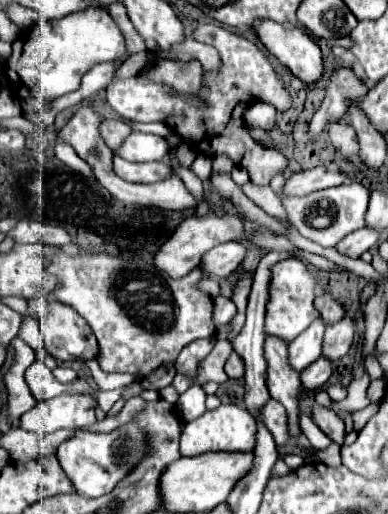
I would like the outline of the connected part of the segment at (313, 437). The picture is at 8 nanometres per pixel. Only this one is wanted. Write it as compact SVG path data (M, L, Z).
M300 414L300 426L302 426L302 432L304 432L304 436L310 440L310 444L312 444L312 448L314 450L324 450L324 448L328 448L330 444L332 444L332 440L312 422L312 418L310 416L304 416L304 414Z

